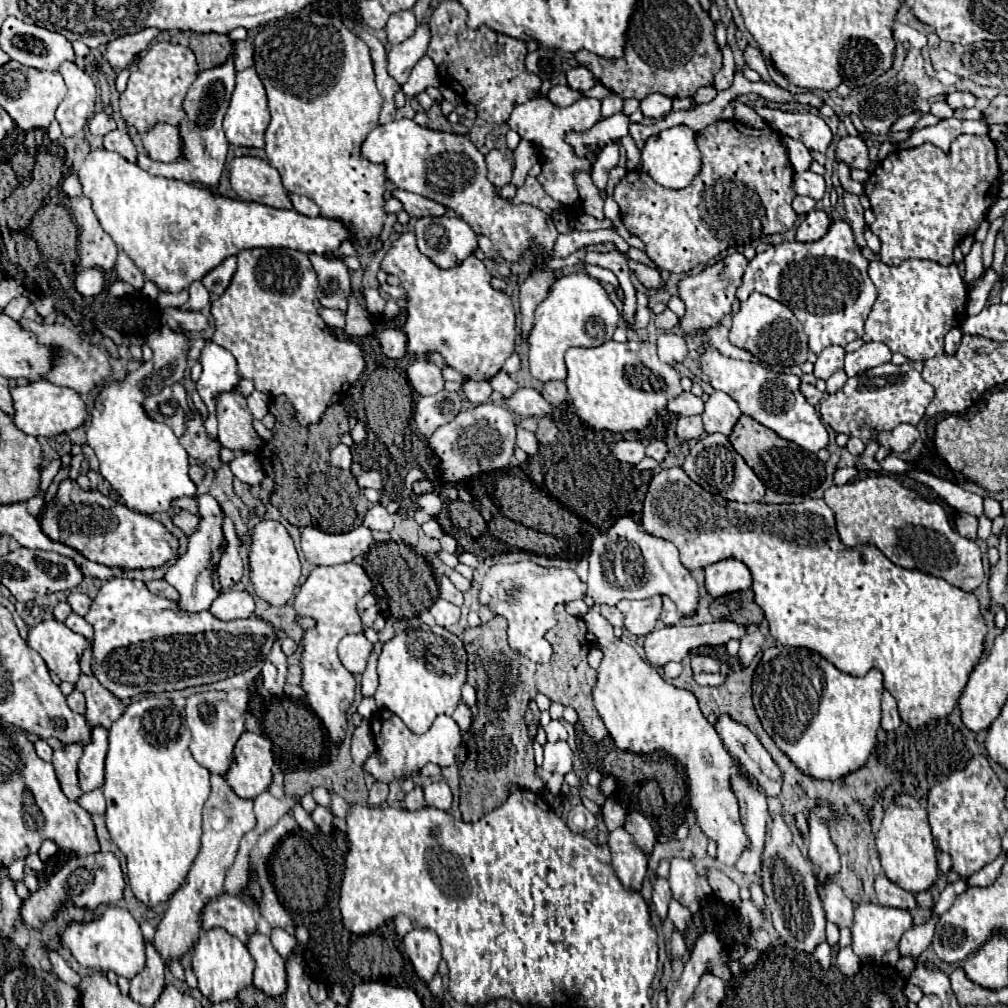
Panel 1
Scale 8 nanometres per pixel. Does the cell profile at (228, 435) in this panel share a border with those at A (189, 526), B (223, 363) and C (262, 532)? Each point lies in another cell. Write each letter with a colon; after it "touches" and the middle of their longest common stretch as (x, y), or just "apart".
A: apart
B: touches (219, 394)
C: apart

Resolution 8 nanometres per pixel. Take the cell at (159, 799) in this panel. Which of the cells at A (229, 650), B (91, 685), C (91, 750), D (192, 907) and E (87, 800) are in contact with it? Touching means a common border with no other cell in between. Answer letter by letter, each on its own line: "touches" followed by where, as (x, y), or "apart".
A: touches (145, 695)
B: touches (119, 716)
C: touches (105, 760)
D: touches (200, 838)
E: touches (105, 801)

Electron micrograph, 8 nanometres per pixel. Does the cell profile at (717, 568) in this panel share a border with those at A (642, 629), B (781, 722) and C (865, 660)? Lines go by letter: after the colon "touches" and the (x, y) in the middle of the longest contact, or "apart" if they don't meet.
A: apart
B: apart
C: touches (737, 559)

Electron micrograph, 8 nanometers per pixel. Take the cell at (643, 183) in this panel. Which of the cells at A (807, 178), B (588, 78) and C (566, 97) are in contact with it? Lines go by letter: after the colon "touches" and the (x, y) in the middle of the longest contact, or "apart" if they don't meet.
A: touches (791, 184)
B: apart
C: apart

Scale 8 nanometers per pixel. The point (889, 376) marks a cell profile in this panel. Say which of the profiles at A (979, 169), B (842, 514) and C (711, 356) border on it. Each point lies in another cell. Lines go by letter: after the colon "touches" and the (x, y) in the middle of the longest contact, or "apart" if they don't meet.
A: apart
B: apart
C: touches (821, 417)

